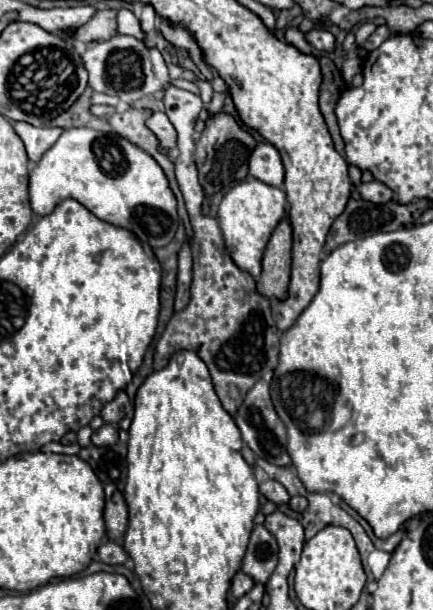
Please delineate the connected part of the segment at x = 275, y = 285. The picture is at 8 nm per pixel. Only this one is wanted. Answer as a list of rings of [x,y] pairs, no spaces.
[[[287,217],[275,227],[265,255],[263,255],[263,273],[257,279],[257,291],[265,297],[283,299],[287,293],[291,273],[291,223]]]

